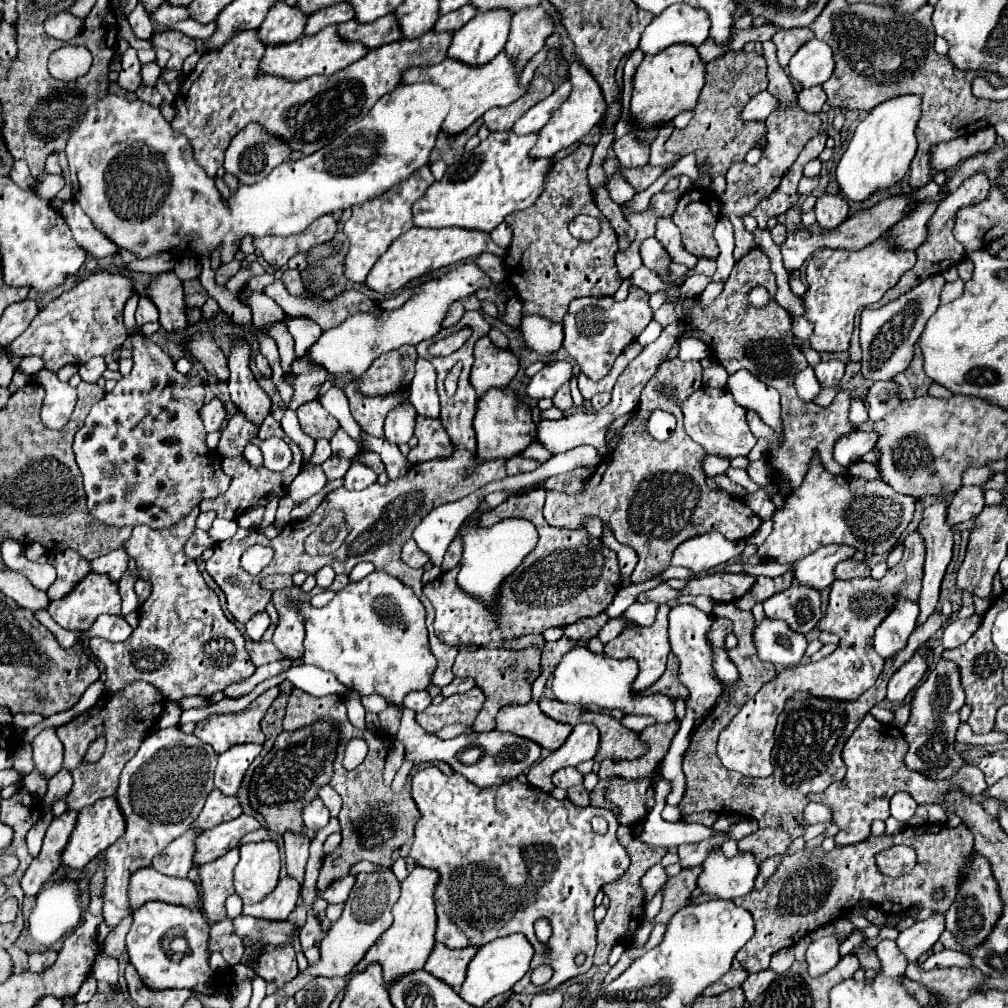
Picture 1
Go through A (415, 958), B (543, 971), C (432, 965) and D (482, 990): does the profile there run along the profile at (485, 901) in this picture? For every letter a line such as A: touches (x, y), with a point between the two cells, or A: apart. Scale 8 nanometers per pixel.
A: touches (434, 896)
B: touches (544, 983)
C: touches (457, 948)
D: touches (514, 933)

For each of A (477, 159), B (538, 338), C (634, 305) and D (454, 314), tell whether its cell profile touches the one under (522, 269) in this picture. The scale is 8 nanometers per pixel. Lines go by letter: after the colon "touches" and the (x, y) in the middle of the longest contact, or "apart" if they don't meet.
A: touches (536, 199)
B: touches (544, 318)
C: touches (580, 297)
D: apart

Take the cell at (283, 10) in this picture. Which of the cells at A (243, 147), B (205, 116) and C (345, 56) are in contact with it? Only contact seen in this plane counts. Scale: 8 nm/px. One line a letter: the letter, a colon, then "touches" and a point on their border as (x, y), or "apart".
A: apart
B: touches (260, 37)
C: touches (285, 42)

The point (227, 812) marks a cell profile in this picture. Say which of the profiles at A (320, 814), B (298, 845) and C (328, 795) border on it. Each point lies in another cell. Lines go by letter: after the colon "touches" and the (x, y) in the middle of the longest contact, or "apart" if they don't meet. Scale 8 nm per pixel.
A: apart
B: apart
C: apart

